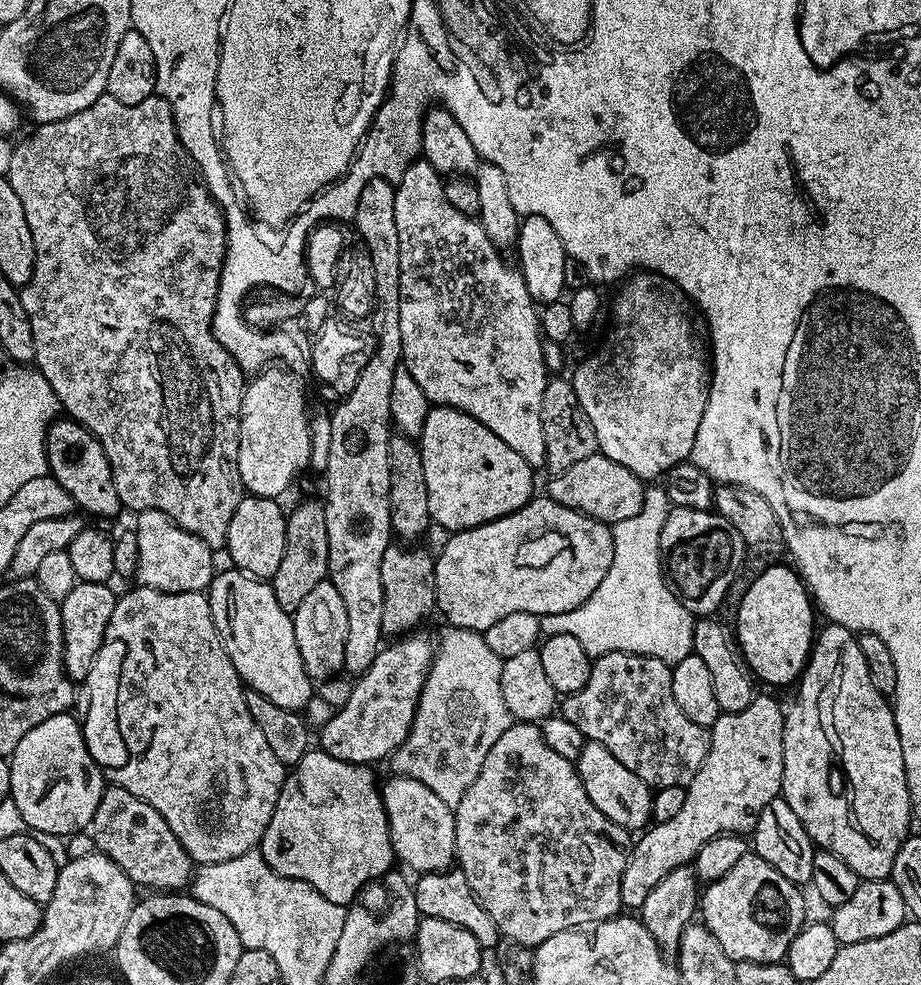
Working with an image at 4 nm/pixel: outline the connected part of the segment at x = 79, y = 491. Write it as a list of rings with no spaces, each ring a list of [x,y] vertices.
[[[70,418],[57,419],[48,428],[44,449],[48,455],[49,473],[63,488],[71,491],[72,503],[81,513],[91,517],[116,516],[122,512],[106,450],[102,450],[98,438],[89,428],[82,427]]]

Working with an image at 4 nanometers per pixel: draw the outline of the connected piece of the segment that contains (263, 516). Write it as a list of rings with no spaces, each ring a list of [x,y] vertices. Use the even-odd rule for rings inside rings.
[[[245,495],[238,502],[234,510],[234,518],[230,518],[228,543],[226,553],[233,560],[235,567],[241,572],[255,576],[257,580],[271,581],[273,574],[282,562],[282,554],[286,546],[286,519],[285,509],[279,508],[279,503],[270,498]]]

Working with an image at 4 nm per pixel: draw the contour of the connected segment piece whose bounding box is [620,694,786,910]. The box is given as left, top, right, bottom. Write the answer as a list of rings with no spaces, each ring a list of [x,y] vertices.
[[[753,695],[750,706],[746,710],[737,712],[721,712],[710,729],[712,741],[710,750],[694,778],[686,789],[686,802],[682,802],[682,810],[678,810],[677,816],[670,818],[670,822],[661,824],[653,823],[643,833],[640,841],[631,845],[626,862],[626,870],[622,874],[622,898],[621,905],[628,910],[638,910],[650,890],[683,864],[692,864],[696,859],[698,850],[706,846],[716,836],[725,834],[748,834],[756,827],[758,814],[781,795],[784,782],[784,718],[786,712],[772,696]]]

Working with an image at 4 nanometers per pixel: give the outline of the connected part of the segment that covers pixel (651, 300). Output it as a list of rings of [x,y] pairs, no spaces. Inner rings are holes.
[[[640,270],[635,274],[629,275],[627,279],[619,285],[619,288],[620,293],[617,294],[616,301],[612,304],[612,329],[609,330],[608,337],[604,340],[604,345],[601,346],[600,352],[594,353],[593,356],[586,357],[585,360],[570,373],[570,379],[574,386],[574,394],[578,394],[578,402],[586,414],[586,418],[590,418],[590,426],[594,426],[596,447],[599,455],[618,462],[618,466],[626,466],[626,470],[630,470],[635,476],[640,477],[641,480],[652,482],[651,480],[654,479],[655,476],[663,477],[671,468],[685,463],[685,461],[691,457],[694,438],[698,434],[698,426],[702,422],[702,414],[706,410],[708,388],[712,384],[710,348],[702,332],[702,337],[700,337],[700,332],[696,329],[696,320],[692,317],[692,312],[694,313],[692,301],[689,300],[688,295],[686,295],[677,284],[673,284],[672,281],[667,280],[666,277],[657,273]]]

